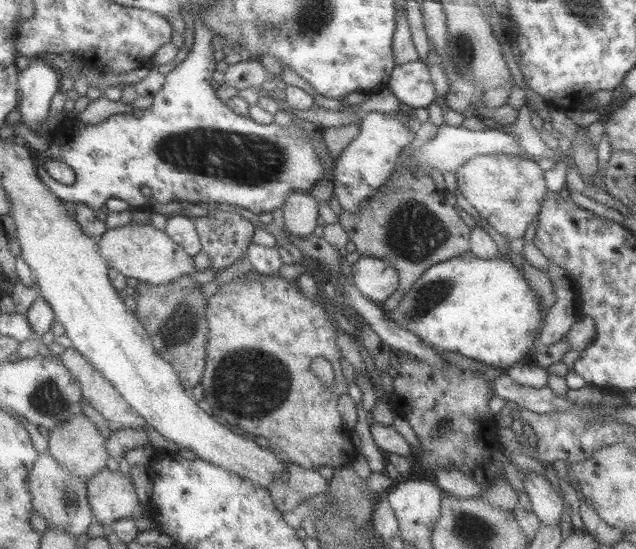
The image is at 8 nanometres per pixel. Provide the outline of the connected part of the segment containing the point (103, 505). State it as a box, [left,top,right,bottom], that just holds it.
[89,467,142,529]

